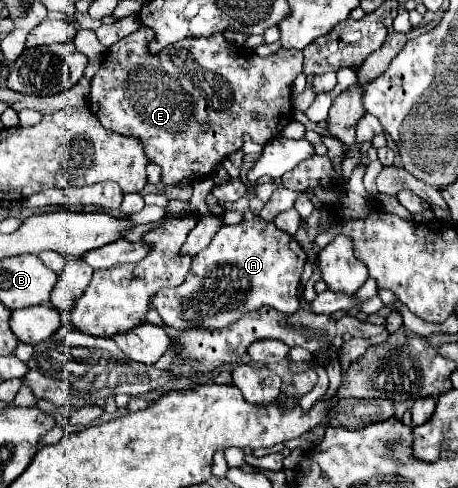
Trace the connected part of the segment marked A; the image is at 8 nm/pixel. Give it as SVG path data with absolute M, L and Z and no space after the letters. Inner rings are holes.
M255 216L255 220L225 224L211 244L193 258L187 280L177 288L161 290L151 306L173 330L221 330L265 306L289 316L299 308L297 284L305 262L301 244L271 220Z

